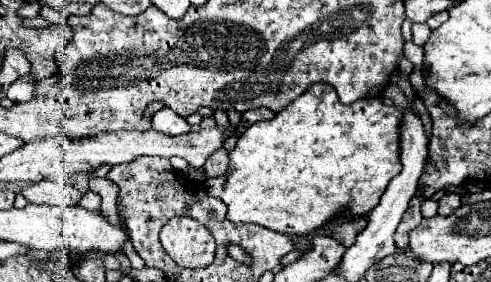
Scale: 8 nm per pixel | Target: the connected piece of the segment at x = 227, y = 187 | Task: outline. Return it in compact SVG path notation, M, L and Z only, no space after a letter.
M316 82L312 84L300 98L296 98L294 102L290 102L284 110L280 110L272 120L266 120L266 122L256 122L252 124L250 128L246 128L246 132L238 138L236 142L236 148L230 152L230 168L228 168L228 174L226 176L220 176L220 178L208 178L206 182L206 188L208 188L208 194L212 194L214 198L222 200L226 206L228 206L228 220L230 222L254 222L258 226L264 226L264 228L270 228L274 232L280 232L280 234L286 234L286 236L302 236L302 234L310 234L310 232L316 232L328 224L332 224L334 220L342 218L342 216L348 216L348 218L358 218L362 214L368 214L376 202L380 202L380 196L384 194L388 182L398 174L400 170L400 124L402 124L402 110L396 108L396 106L386 106L382 102L382 98L364 98L364 100L356 100L352 104L342 104L338 100L338 94L336 90L324 82Z

